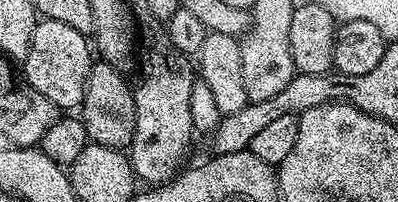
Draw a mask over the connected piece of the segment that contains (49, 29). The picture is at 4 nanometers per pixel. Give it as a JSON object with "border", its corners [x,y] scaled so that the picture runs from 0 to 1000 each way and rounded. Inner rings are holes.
{"border":[[[103,94],[55,302],[68,431],[116,465],[153,545],[191,545],[211,510],[221,371],[236,312],[236,238],[214,163],[166,129],[166,109]],[[234,277],[234,282],[231,282]],[[171,535],[171,540],[168,540]],[[191,535],[191,540],[181,540]]]}

